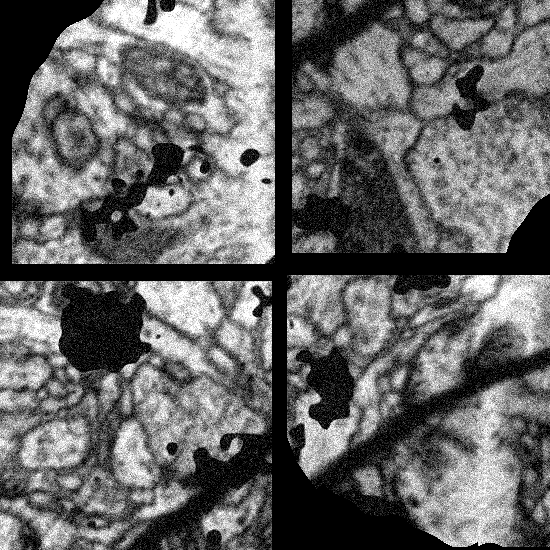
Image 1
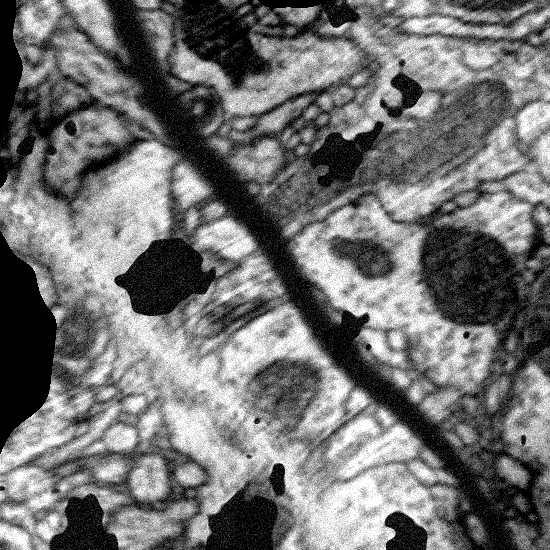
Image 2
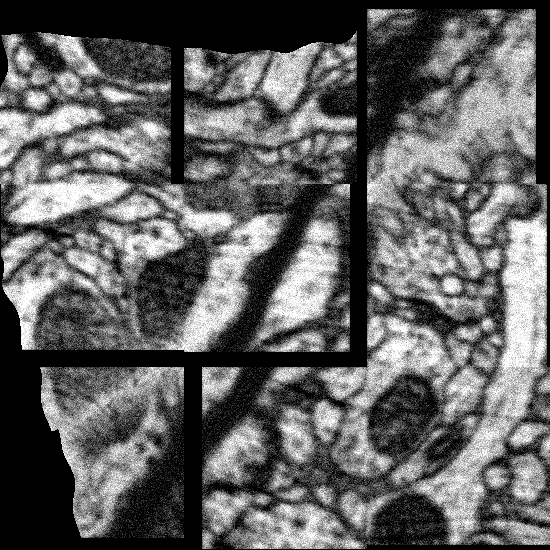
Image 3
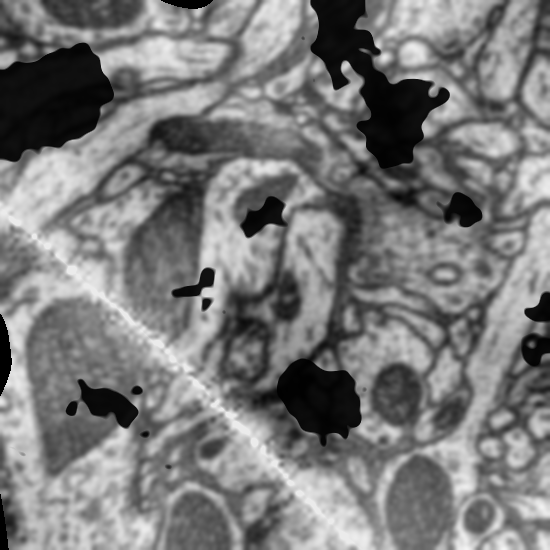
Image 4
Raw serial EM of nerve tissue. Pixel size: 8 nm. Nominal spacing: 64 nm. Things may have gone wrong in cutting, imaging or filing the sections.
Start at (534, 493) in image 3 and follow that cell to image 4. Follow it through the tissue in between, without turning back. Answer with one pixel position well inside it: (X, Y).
(521, 448)

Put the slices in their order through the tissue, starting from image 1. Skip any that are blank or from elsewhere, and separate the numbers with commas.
1, 2, 3, 4

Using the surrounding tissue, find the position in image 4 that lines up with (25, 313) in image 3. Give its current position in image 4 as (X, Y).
(20, 327)

